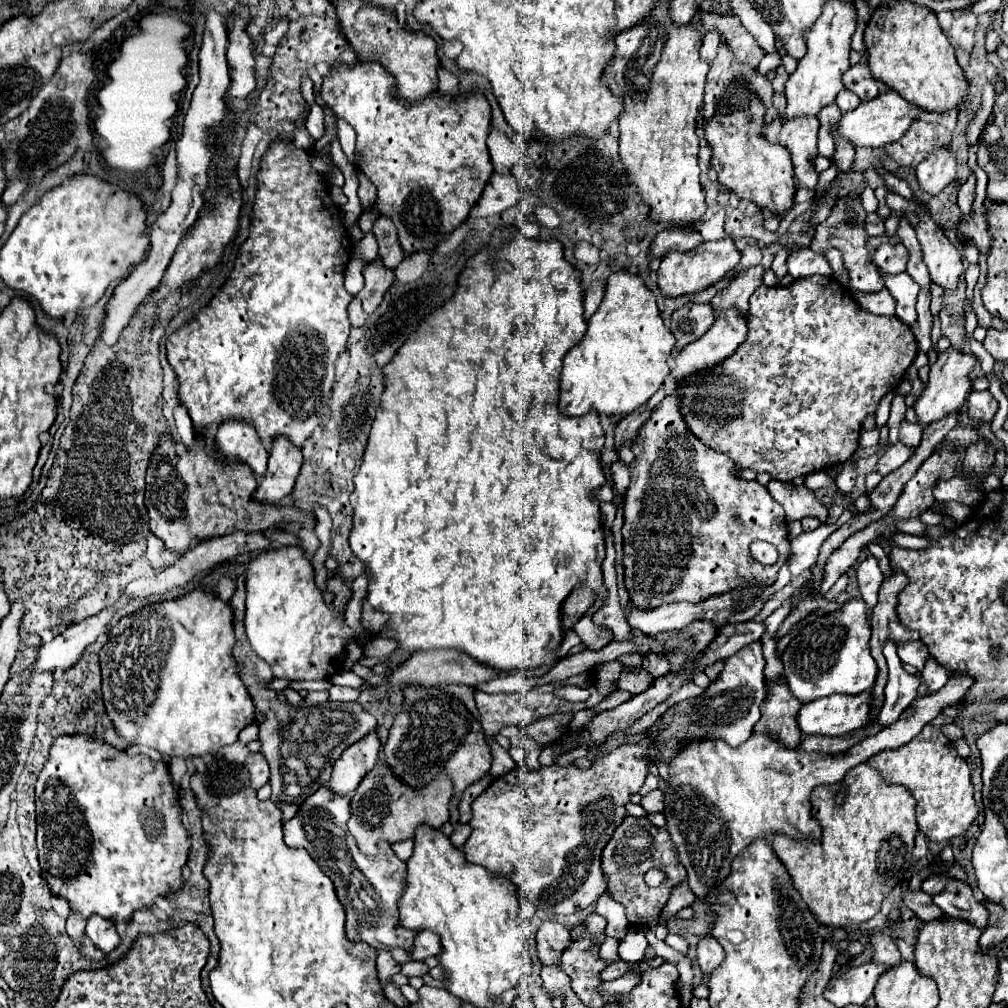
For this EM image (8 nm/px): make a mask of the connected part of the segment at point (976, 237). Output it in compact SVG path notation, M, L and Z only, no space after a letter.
M971 212L965 220L967 220L967 222L961 222L961 224L957 226L955 234L957 234L957 236L963 236L963 234L971 236L973 242L977 244L979 252L987 254L989 236L987 236L987 224L985 224L985 220L983 220L983 214L973 214L973 212Z

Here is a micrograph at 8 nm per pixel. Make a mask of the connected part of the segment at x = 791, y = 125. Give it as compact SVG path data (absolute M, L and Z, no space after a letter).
M797 116L791 120L784 119L778 136L778 142L789 150L795 178L807 188L817 186L817 172L813 160L818 155L819 120L817 116Z

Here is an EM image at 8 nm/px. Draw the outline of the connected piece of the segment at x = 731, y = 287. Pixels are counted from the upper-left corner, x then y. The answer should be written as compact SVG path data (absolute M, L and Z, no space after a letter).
M751 266L741 270L723 290L719 290L715 294L715 298L711 300L715 312L721 312L723 308L729 306L737 306L739 312L747 314L749 310L749 296L763 284L763 272L765 268L759 266Z

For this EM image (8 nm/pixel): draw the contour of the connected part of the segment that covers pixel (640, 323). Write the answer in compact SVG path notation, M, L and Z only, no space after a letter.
M619 270L607 278L605 296L597 308L597 312L589 318L589 328L579 344L575 344L563 358L561 372L561 396L559 410L567 416L583 416L589 410L609 416L625 416L645 404L665 382L669 376L669 356L675 348L675 336L663 324L663 318L657 310L653 292L645 286L643 278L637 274L629 274L627 270Z

